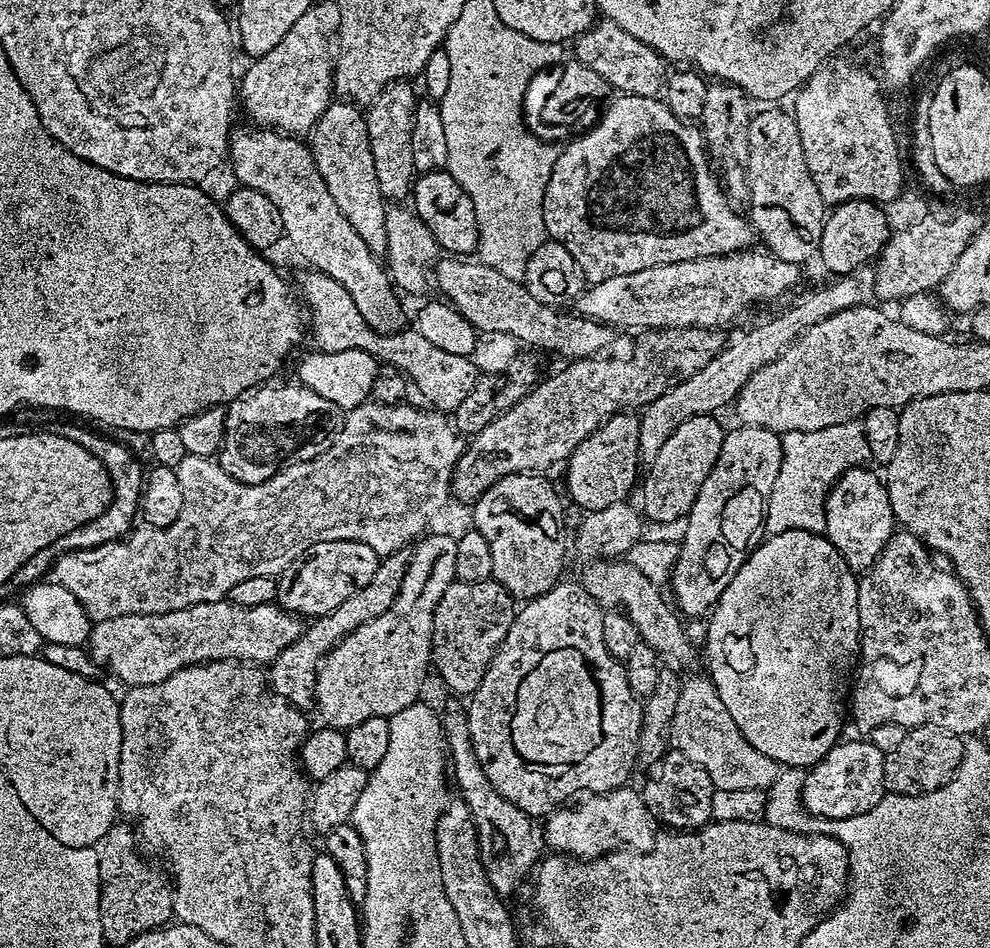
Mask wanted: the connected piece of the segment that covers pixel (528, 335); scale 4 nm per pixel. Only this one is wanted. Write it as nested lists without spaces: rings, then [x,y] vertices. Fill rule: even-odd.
[[[444,254],[434,265],[434,284],[444,291],[443,299],[453,308],[464,315],[476,327],[477,333],[506,332],[521,344],[534,344],[538,348],[545,348],[548,352],[557,352],[560,356],[568,356],[569,361],[585,360],[587,356],[603,353],[611,345],[614,332],[609,325],[601,324],[598,320],[591,320],[589,316],[581,316],[575,311],[559,312],[558,307],[538,299],[530,294],[519,280],[506,278],[506,274],[498,274],[490,266],[480,263],[476,258],[461,258],[455,254]]]

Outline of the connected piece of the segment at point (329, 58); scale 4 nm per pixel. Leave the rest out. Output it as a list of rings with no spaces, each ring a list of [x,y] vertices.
[[[313,10],[302,14],[302,18],[298,18],[298,22],[294,22],[294,26],[290,26],[289,32],[282,37],[282,42],[278,42],[278,46],[274,46],[274,50],[266,50],[266,54],[255,57],[251,61],[252,65],[245,70],[244,76],[242,72],[242,79],[238,84],[238,96],[242,101],[242,108],[248,111],[248,116],[253,125],[263,126],[273,130],[279,130],[285,134],[308,134],[311,133],[312,127],[318,122],[318,118],[322,118],[322,114],[328,109],[329,104],[334,100],[334,85],[332,83],[332,70],[334,67],[334,52],[330,47],[328,48],[328,36],[324,33],[324,20],[318,14],[319,11]]]

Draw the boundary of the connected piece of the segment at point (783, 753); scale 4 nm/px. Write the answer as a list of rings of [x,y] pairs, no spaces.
[[[786,530],[780,534],[771,534],[760,545],[757,543],[745,555],[742,566],[730,578],[730,586],[722,590],[718,602],[713,606],[706,620],[706,645],[708,644],[708,672],[712,684],[718,690],[730,718],[745,736],[746,742],[761,751],[766,757],[776,760],[780,766],[791,766],[797,770],[807,769],[822,759],[841,739],[840,711],[845,711],[846,685],[850,680],[848,667],[853,667],[860,646],[860,623],[858,622],[858,576],[850,565],[838,554],[838,550],[829,542],[827,536],[810,530]]]

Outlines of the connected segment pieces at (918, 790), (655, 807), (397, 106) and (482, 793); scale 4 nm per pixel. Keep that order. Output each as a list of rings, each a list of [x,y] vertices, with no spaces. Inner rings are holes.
[[[922,726],[905,731],[902,742],[894,746],[894,750],[884,753],[884,781],[883,787],[889,793],[902,796],[921,796],[924,792],[938,790],[956,773],[964,753],[964,740],[950,730],[942,730],[938,726]]]
[[[669,750],[652,773],[654,773],[652,780],[646,781],[644,788],[642,787],[642,795],[644,797],[644,805],[648,807],[649,813],[659,823],[661,820],[662,823],[669,824],[672,827],[669,829],[672,830],[699,830],[713,819],[711,798],[714,787],[706,770],[696,764],[692,764],[679,750]]]
[[[395,80],[388,84],[366,108],[368,137],[370,138],[370,154],[374,154],[374,171],[378,174],[378,186],[382,190],[385,201],[404,202],[409,199],[413,183],[418,175],[414,166],[414,153],[410,147],[410,134],[414,130],[414,114],[418,103],[418,92],[411,88],[408,80]]]
[[[463,711],[452,712],[442,720],[446,756],[450,761],[450,776],[460,787],[459,799],[466,802],[476,827],[480,847],[480,860],[490,878],[490,886],[499,896],[508,898],[530,873],[539,865],[546,852],[544,828],[533,817],[527,816],[514,802],[510,802],[490,783],[482,762],[474,750],[467,715]]]

